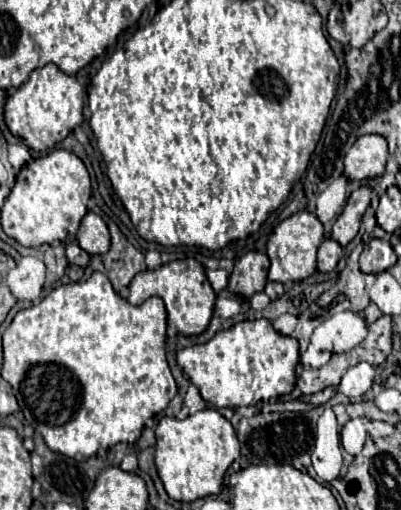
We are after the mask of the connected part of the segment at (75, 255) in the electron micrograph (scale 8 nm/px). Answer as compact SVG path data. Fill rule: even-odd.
M76 242L66 246L66 258L68 258L68 262L70 262L70 264L82 266L82 268L84 268L84 266L88 266L88 262L90 262L90 254L88 254L88 252L84 252Z

